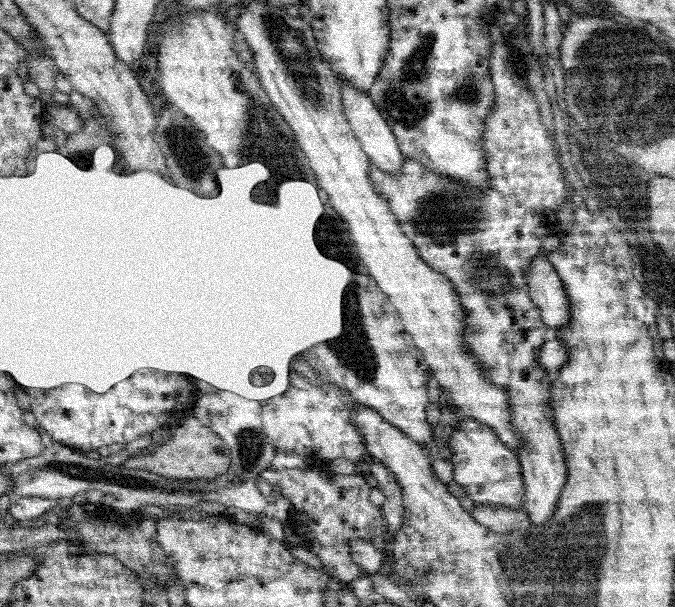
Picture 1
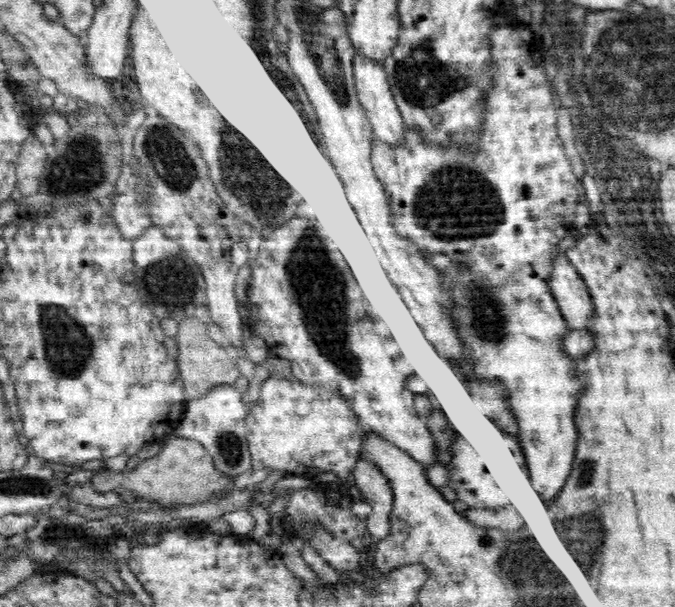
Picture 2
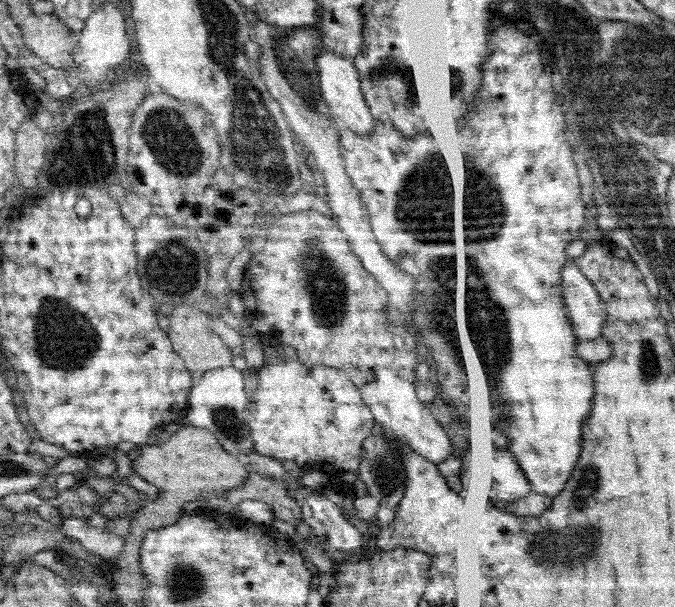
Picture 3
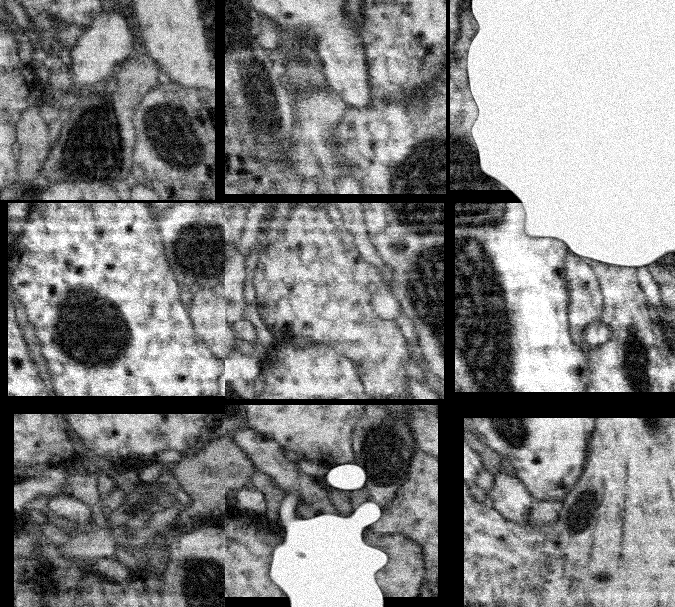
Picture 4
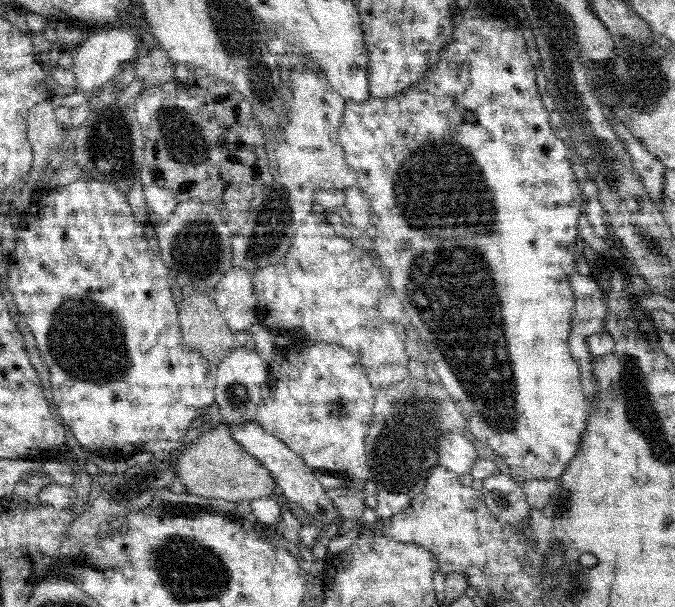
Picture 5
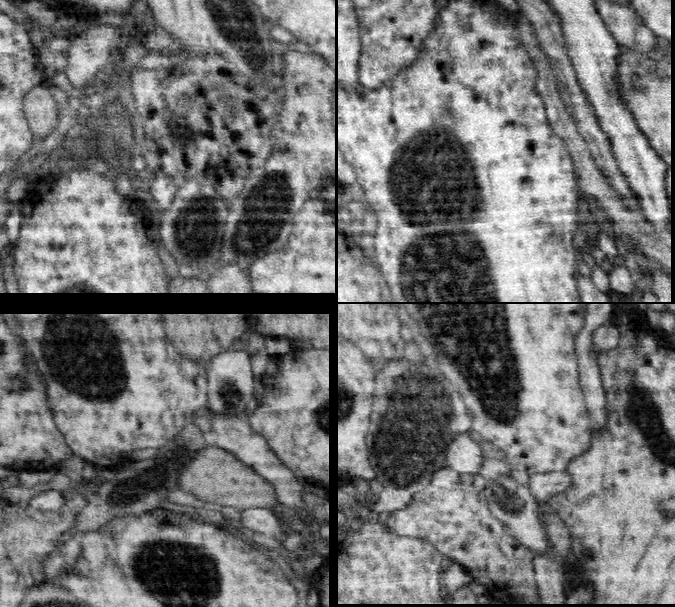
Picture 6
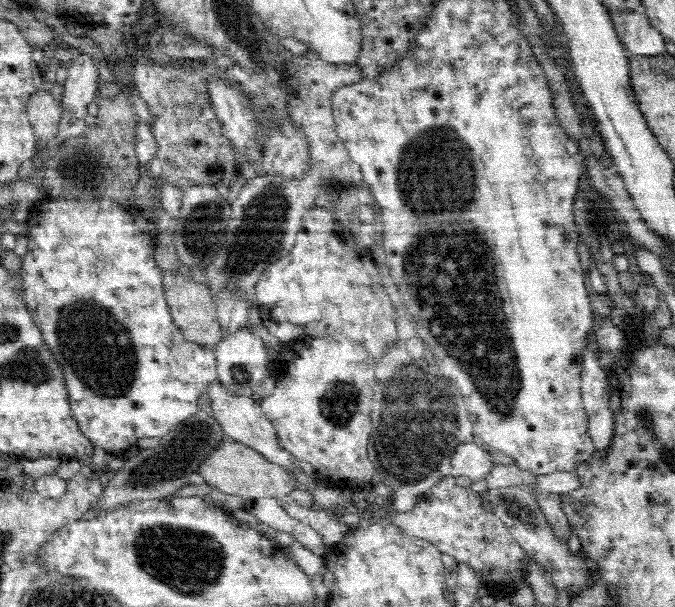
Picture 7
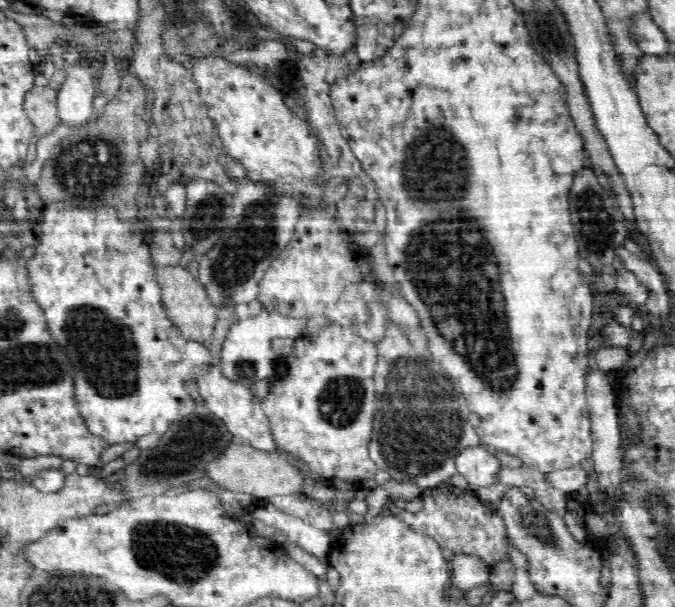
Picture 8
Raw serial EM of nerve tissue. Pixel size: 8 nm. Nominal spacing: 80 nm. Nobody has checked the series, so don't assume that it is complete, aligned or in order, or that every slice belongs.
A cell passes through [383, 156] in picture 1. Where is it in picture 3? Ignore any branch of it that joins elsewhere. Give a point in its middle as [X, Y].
[340, 79]

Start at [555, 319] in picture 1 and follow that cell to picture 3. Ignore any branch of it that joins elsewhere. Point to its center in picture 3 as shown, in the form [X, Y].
[588, 314]

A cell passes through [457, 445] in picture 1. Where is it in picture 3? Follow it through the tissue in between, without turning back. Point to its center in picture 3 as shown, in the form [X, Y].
[501, 477]

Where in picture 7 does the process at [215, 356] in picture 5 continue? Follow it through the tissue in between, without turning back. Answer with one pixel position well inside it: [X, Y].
[194, 310]

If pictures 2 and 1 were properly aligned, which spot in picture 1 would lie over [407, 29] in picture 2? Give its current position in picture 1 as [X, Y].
[393, 38]

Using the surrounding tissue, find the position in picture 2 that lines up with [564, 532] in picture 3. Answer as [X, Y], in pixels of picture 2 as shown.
[561, 527]

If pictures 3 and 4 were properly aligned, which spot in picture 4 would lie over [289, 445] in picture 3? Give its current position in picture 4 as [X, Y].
[286, 435]

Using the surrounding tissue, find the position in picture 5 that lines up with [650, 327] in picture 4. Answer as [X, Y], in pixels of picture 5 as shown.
[646, 340]

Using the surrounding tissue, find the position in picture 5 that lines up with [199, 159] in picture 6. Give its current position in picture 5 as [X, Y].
[202, 170]

